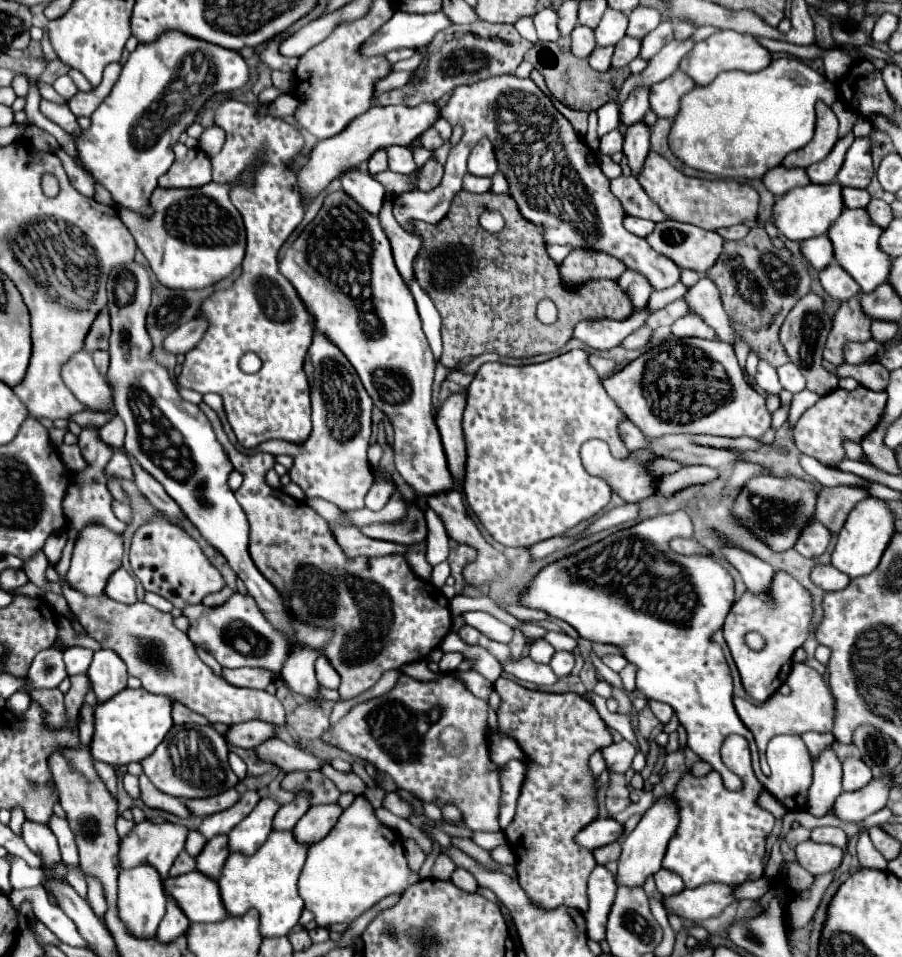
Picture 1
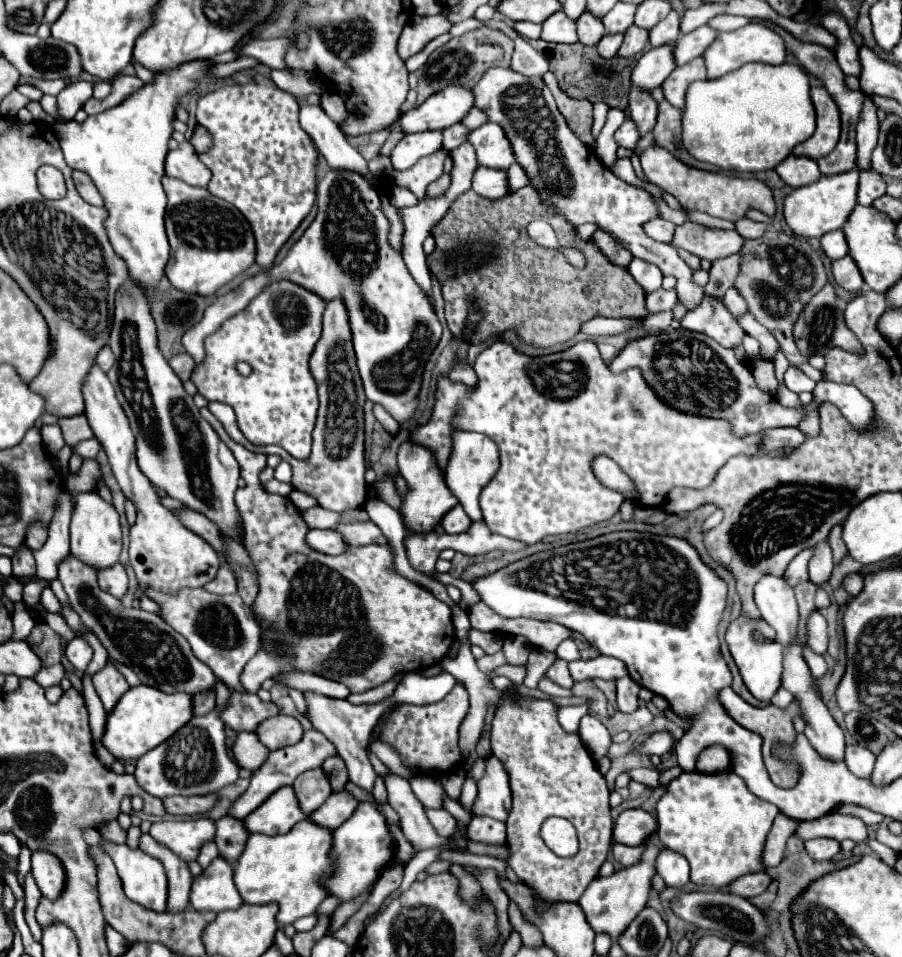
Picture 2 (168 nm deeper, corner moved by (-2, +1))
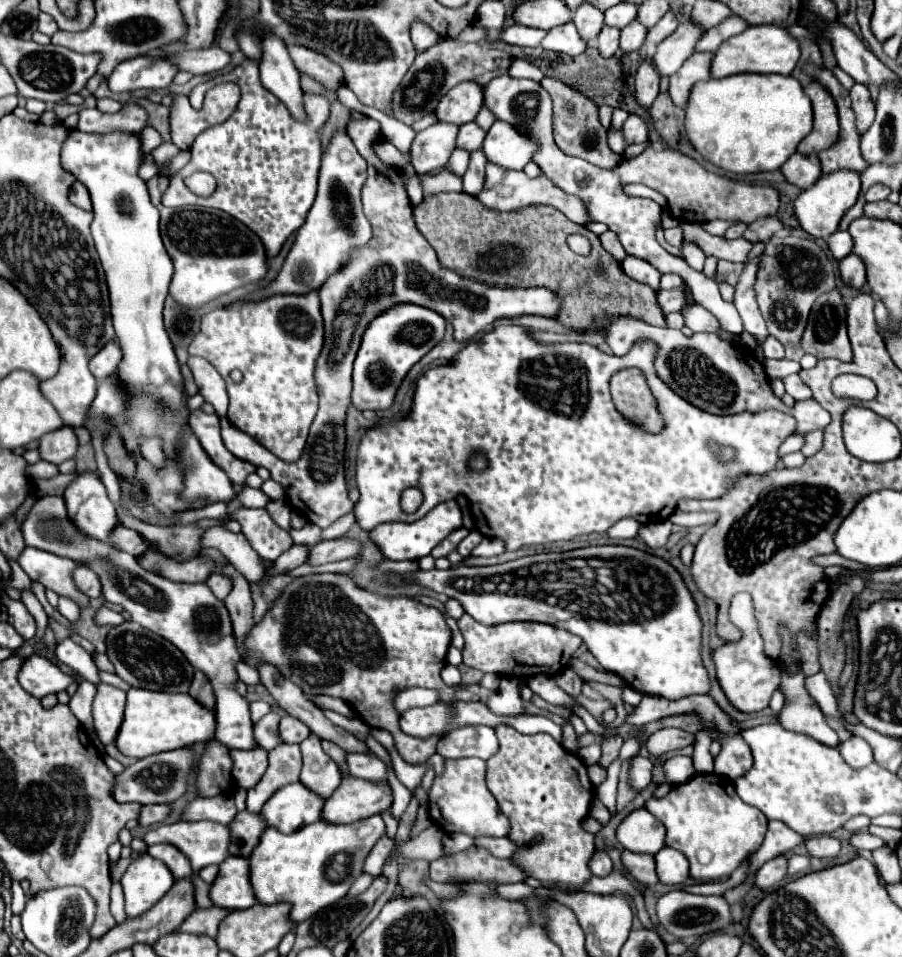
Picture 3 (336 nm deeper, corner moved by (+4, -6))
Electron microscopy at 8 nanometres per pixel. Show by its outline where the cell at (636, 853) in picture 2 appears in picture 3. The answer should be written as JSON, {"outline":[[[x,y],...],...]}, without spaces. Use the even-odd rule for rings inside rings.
{"outline":[[[622,851],[622,865],[624,865],[624,871],[638,883],[644,883],[646,887],[658,883],[654,855],[638,855],[630,851]]]}

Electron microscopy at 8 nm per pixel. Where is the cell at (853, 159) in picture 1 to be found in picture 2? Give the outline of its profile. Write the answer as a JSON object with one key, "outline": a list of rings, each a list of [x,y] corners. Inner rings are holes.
{"outline":[[[866,96],[862,114],[856,126],[856,142],[858,142],[858,166],[870,168],[870,154],[872,148],[876,148],[876,132],[878,132],[878,116],[876,116],[876,104],[870,96]]]}

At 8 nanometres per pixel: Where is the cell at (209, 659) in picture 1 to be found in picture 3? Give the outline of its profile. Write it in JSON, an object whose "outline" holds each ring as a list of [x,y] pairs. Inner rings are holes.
{"outline":[[[182,747],[182,749],[174,749],[174,751],[144,757],[140,761],[136,761],[134,765],[126,767],[124,773],[116,777],[114,799],[118,799],[120,803],[136,801],[136,803],[142,803],[142,805],[172,803],[186,793],[188,777],[190,777],[192,771],[196,771],[196,755],[194,755],[192,747]]]}

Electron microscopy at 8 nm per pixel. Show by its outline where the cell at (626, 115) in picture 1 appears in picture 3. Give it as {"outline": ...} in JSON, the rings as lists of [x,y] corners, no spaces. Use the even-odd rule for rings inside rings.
{"outline":[[[682,23],[674,31],[674,35],[664,39],[658,45],[656,53],[650,57],[656,71],[662,77],[674,75],[682,67],[682,63],[692,55],[694,43],[698,41],[700,35],[702,35],[702,29],[698,29],[694,23]]]}

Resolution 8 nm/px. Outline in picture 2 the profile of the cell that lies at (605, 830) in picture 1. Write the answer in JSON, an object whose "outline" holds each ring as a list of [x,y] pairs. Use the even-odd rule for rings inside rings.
{"outline":[[[630,808],[618,816],[614,824],[614,838],[626,846],[642,846],[644,840],[648,840],[656,830],[658,822],[650,812],[642,808]]]}

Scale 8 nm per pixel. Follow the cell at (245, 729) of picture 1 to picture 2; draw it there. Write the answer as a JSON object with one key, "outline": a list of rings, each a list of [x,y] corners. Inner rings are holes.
{"outline":[[[278,714],[272,720],[266,720],[264,724],[260,724],[256,734],[264,746],[268,746],[270,750],[276,750],[282,746],[296,744],[302,738],[304,730],[294,716]]]}

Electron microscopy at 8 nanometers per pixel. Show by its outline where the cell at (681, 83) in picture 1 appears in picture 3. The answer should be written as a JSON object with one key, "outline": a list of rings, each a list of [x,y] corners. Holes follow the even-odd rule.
{"outline":[[[696,53],[684,61],[684,65],[670,77],[670,99],[678,107],[686,107],[688,93],[694,83],[710,79],[712,53]]]}

